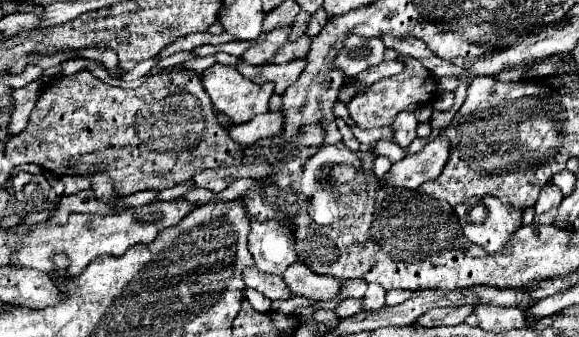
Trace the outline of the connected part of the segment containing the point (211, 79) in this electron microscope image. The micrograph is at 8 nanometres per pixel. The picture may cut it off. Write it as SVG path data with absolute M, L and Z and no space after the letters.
M212 64L210 68L206 68L202 72L202 84L204 84L204 90L208 92L214 108L218 112L226 114L234 124L250 122L254 116L264 114L268 110L268 100L274 92L272 82L254 84L254 82L246 80L234 66L224 66L224 64Z

